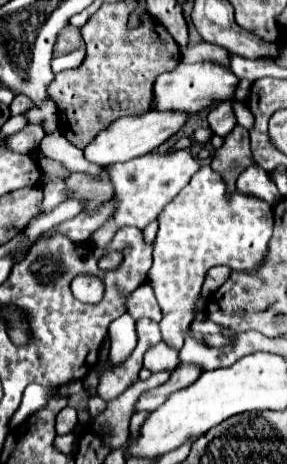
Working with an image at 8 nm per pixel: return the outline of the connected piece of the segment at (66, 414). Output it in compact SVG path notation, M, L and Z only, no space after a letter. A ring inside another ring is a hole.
M67 406L63 408L58 417L55 420L55 431L58 435L64 435L64 433L72 433L74 425L78 423L77 412L75 409Z

